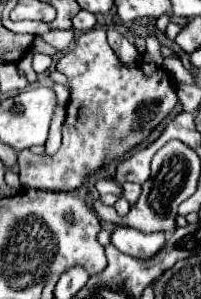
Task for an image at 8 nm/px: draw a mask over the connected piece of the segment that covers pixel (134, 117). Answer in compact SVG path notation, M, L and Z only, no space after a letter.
M103 27L83 33L75 49L63 53L56 70L67 77L70 87L63 143L55 155L34 156L30 149L19 152L18 175L25 187L77 191L91 175L139 147L179 101L175 83L163 67L145 75L141 65L123 65L109 47Z

